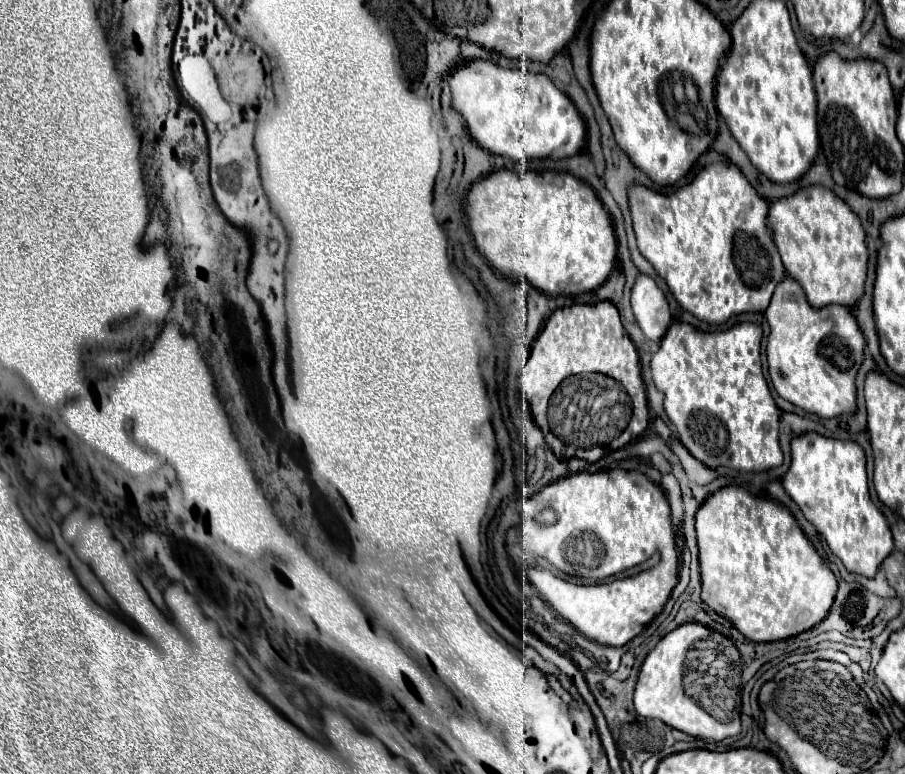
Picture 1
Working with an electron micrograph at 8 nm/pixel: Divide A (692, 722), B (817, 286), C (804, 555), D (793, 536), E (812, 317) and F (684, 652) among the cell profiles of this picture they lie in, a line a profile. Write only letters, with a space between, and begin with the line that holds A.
A F
B
C D
E

